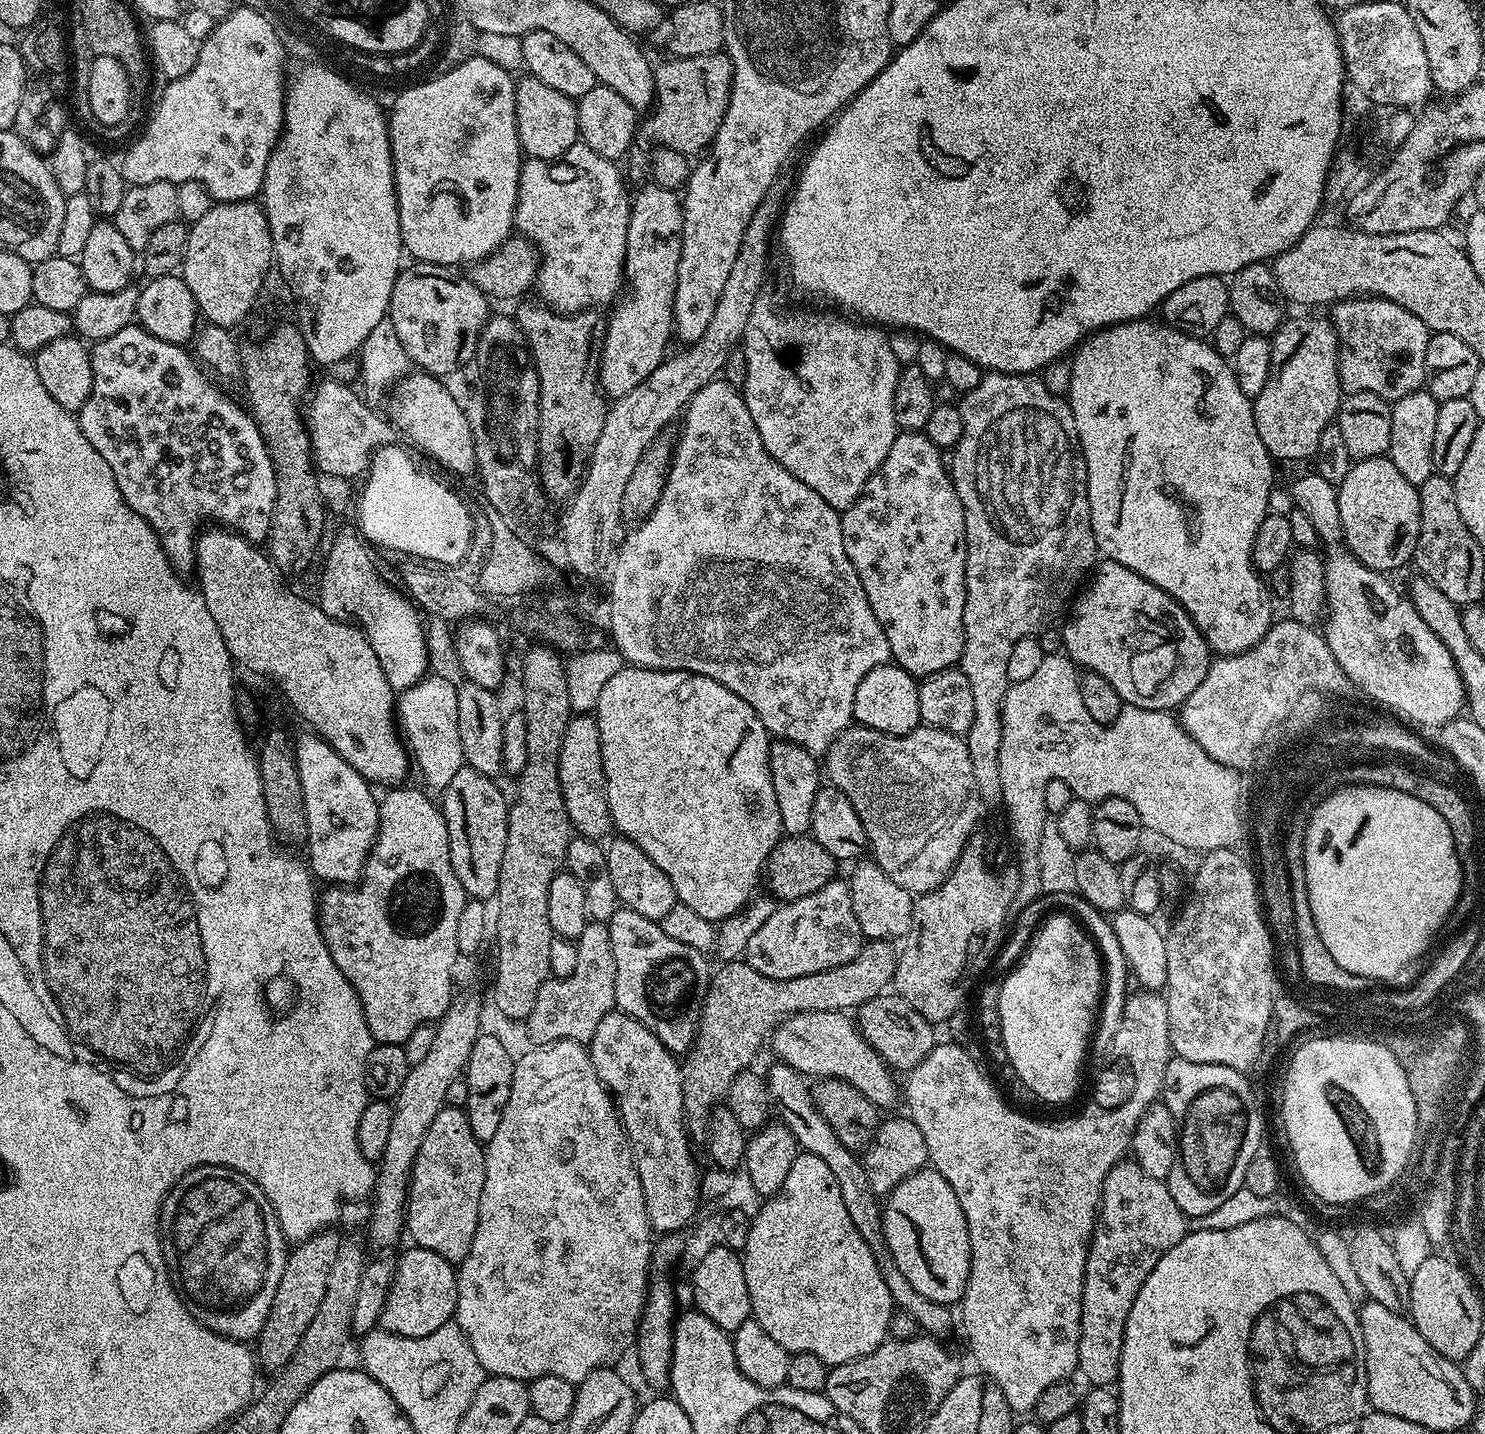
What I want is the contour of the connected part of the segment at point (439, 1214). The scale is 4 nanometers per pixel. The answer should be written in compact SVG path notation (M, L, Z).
M446 1106L430 1122L422 1146L418 1146L418 1158L412 1167L412 1180L408 1184L408 1207L406 1209L406 1232L412 1235L411 1243L418 1248L434 1250L442 1258L459 1262L470 1254L470 1242L474 1242L474 1230L478 1226L478 1210L484 1185L485 1145L474 1136L468 1113L464 1108Z

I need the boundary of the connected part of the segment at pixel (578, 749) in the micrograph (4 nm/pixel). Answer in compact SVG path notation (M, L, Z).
M576 714L570 723L566 726L566 734L562 738L562 754L558 754L558 782L562 786L562 798L566 802L566 814L572 823L573 833L585 836L591 840L603 841L605 838L613 835L614 829L612 827L612 815L610 814L610 802L606 794L606 774L602 770L602 738L598 734L598 722L595 715L592 714Z

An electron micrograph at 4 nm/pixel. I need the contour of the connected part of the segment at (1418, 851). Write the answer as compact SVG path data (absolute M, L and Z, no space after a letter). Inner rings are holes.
M1349 784L1347 786L1337 787L1331 794L1325 795L1315 806L1317 806L1317 808L1313 810L1312 817L1309 818L1308 825L1304 828L1304 872L1302 872L1302 879L1306 882L1306 890L1310 894L1310 914L1314 914L1314 926L1318 926L1318 934L1322 934L1323 944L1330 950L1330 955L1334 957L1334 962L1338 962L1338 966L1342 966L1342 970L1350 970L1350 974L1358 974L1362 978L1391 982L1403 973L1402 970L1404 967L1407 969L1409 965L1417 961L1417 953L1429 951L1430 944L1428 943L1437 939L1437 934L1432 928L1436 928L1436 923L1444 920L1444 912L1447 911L1447 907L1452 904L1452 899L1454 898L1454 889L1466 888L1466 874L1464 870L1455 865L1454 857L1452 857L1452 840L1443 828L1441 816L1438 814L1438 811L1434 810L1433 806L1428 805L1426 801L1423 801L1416 792L1403 792L1402 790L1394 790L1393 788L1376 784Z

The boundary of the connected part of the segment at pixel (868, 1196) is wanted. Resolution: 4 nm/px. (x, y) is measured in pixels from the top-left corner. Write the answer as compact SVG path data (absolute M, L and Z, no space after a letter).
M776 1062L773 1065L773 1068L766 1072L766 1083L768 1085L769 1097L774 1101L775 1107L776 1104L780 1107L779 1119L788 1127L797 1145L803 1151L822 1158L822 1162L826 1162L826 1166L830 1166L834 1178L838 1178L838 1191L842 1194L842 1202L846 1205L846 1210L850 1210L850 1222L854 1222L855 1228L858 1229L858 1234L862 1234L862 1238L870 1246L870 1250L874 1254L874 1262L878 1262L878 1270L882 1274L882 1282L886 1282L886 1290L890 1290L890 1298L893 1305L899 1311L910 1314L921 1333L939 1334L941 1337L950 1335L952 1332L952 1316L954 1320L953 1309L949 1305L939 1304L922 1294L918 1294L918 1290L914 1290L914 1286L910 1286L910 1282L906 1282L902 1270L898 1270L898 1262L894 1262L894 1254L890 1254L890 1250L886 1246L886 1238L882 1230L882 1200L881 1197L874 1194L874 1190L870 1186L870 1178L868 1177L867 1170L864 1169L861 1157L846 1146L842 1146L842 1142L838 1142L838 1134L832 1129L830 1122L826 1122L826 1118L822 1118L822 1114L818 1114L818 1110L812 1101L812 1090L809 1081L786 1063Z

